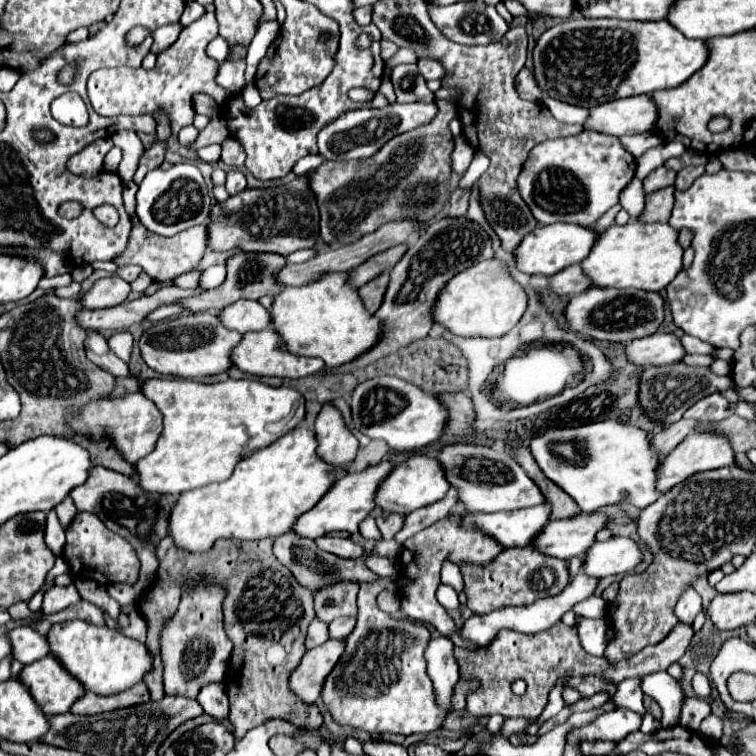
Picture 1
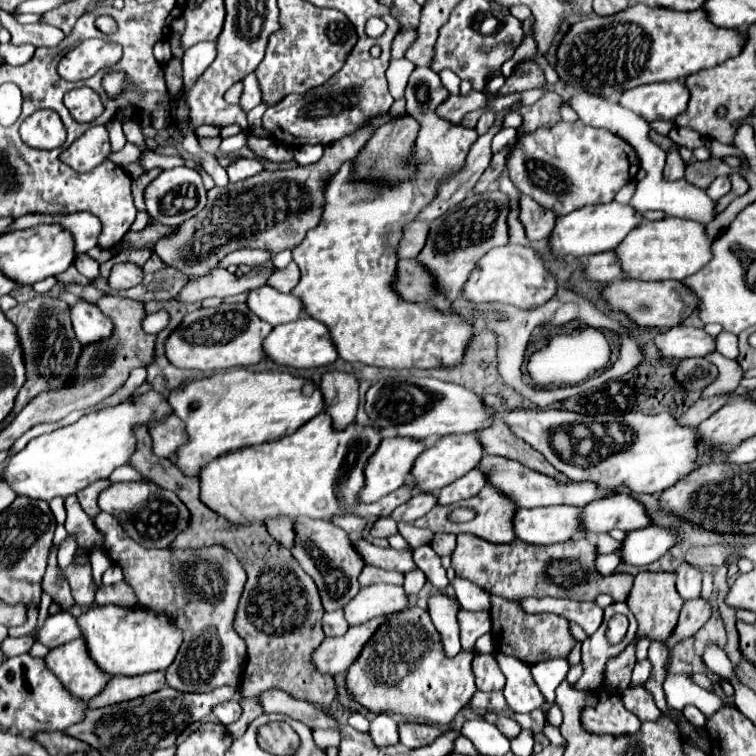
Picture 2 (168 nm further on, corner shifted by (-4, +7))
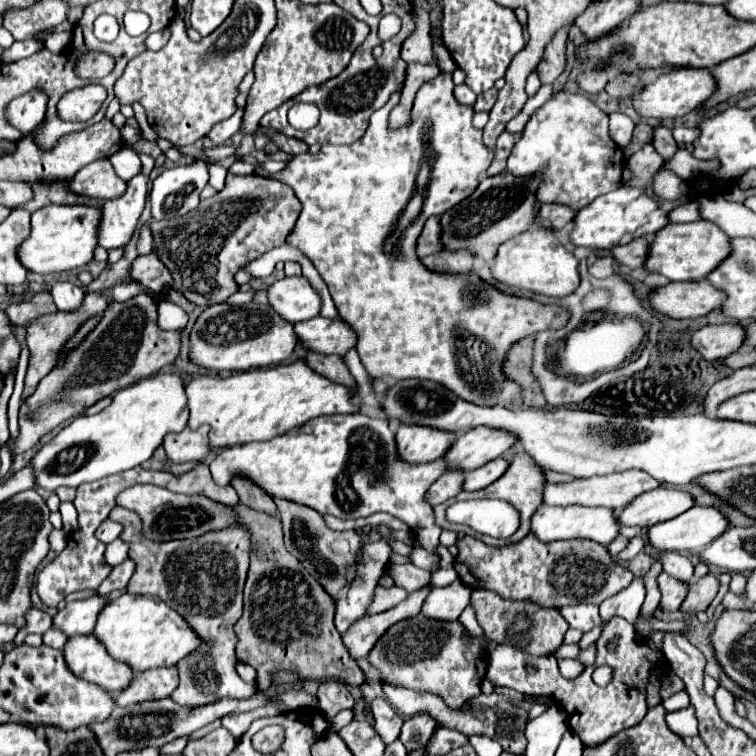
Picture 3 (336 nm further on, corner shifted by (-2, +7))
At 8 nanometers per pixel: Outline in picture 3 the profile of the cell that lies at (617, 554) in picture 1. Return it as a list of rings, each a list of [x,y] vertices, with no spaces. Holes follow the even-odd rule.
[[[694,505],[682,515],[652,525],[648,539],[656,551],[700,551],[730,527],[730,521],[712,505]]]

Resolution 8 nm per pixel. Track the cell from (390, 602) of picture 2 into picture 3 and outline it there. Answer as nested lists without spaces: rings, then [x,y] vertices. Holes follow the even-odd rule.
[[[378,585],[376,589],[376,595],[374,595],[374,601],[368,609],[368,615],[374,615],[374,613],[382,613],[382,611],[388,611],[392,607],[396,607],[400,601],[404,601],[408,597],[408,593],[402,589],[402,587],[382,587]]]

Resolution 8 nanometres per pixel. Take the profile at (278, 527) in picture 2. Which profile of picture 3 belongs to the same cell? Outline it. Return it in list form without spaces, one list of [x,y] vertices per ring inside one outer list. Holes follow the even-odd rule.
[[[234,479],[234,483],[230,483],[230,485],[234,485],[234,489],[244,505],[276,517],[274,499],[270,495],[266,495],[266,491],[262,491],[256,483],[250,483],[250,479]]]

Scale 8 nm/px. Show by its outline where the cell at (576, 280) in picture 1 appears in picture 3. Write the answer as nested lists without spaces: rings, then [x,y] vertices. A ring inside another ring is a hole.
[[[642,237],[642,239],[630,241],[628,245],[614,247],[612,255],[618,261],[618,265],[628,267],[628,269],[636,269],[636,267],[644,265],[646,255],[648,255],[648,247],[650,247],[650,241],[646,237]]]

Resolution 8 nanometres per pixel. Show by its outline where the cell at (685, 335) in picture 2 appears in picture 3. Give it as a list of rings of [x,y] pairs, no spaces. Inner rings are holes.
[[[738,323],[706,325],[692,335],[692,347],[698,349],[706,361],[716,361],[740,351],[744,339],[746,329]]]

